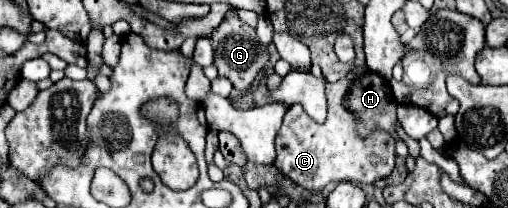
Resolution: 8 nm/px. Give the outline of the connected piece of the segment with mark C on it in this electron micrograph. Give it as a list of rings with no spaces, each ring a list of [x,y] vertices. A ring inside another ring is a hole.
[[[367,67],[363,69],[355,69],[353,73],[349,73],[349,77],[345,77],[345,81],[337,81],[337,83],[327,83],[327,99],[329,99],[329,115],[327,121],[323,125],[315,123],[301,105],[291,105],[285,113],[283,119],[283,127],[277,133],[277,161],[275,167],[279,167],[279,171],[283,175],[287,175],[293,183],[301,185],[303,189],[323,189],[327,183],[331,181],[339,181],[339,183],[355,183],[355,185],[373,185],[379,179],[387,179],[395,167],[395,139],[389,137],[387,133],[373,133],[373,137],[369,137],[369,141],[361,141],[355,133],[353,133],[353,117],[349,117],[347,109],[341,105],[341,97],[345,93],[345,85],[349,85],[349,81],[353,81],[353,77],[357,77],[357,73],[363,73]]]

